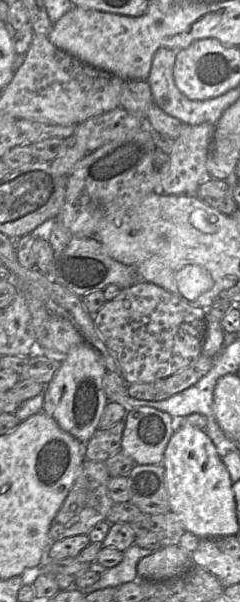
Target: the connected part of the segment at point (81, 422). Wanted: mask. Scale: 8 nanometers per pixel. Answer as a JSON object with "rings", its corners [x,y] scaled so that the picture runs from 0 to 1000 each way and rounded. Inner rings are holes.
{"rings":[[[338,570],[304,575],[275,588],[271,598],[221,630],[183,646],[179,684],[213,691],[250,711],[333,734],[358,738],[388,721],[408,714],[408,703],[438,674],[450,669],[433,651],[433,625],[446,613],[404,585],[367,571]]]}

